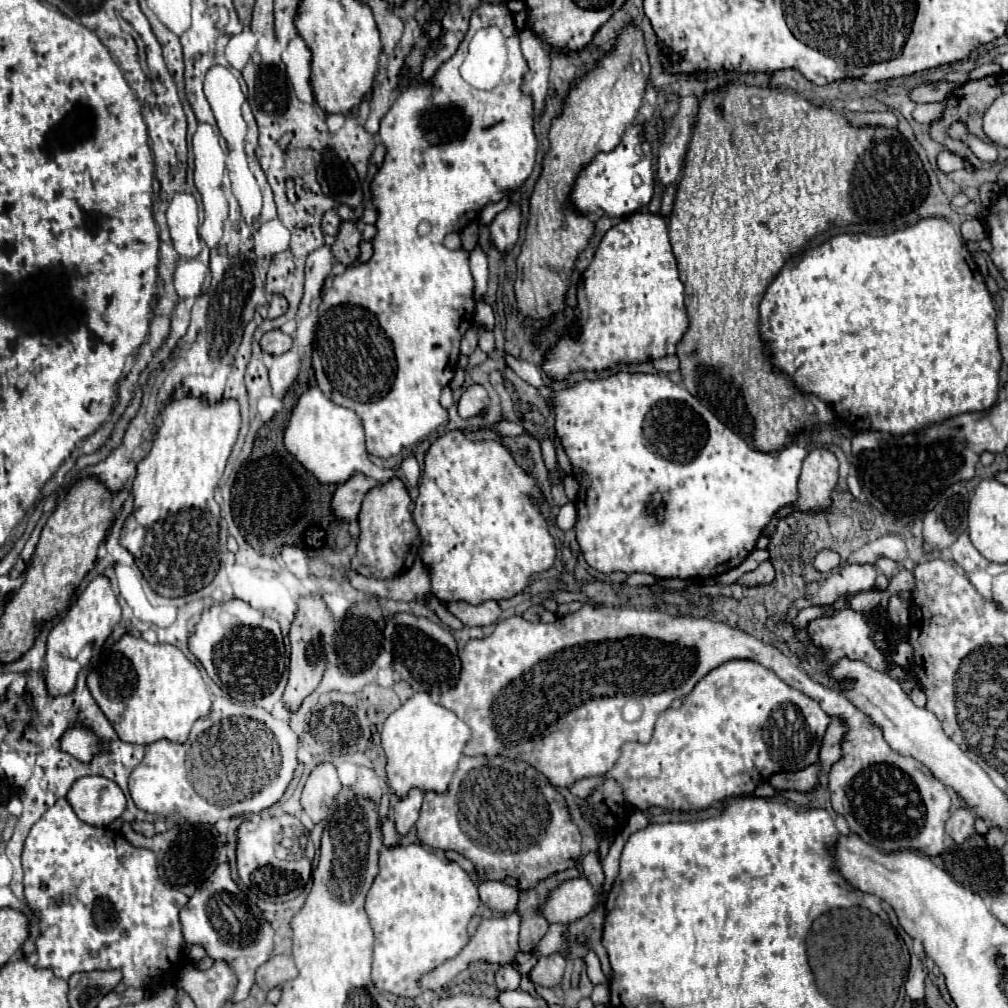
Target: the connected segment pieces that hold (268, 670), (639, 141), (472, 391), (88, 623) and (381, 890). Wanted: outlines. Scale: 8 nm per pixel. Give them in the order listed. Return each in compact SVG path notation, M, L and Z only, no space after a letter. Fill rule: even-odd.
M230 599L226 603L212 605L210 609L206 609L202 613L202 619L194 627L194 633L188 637L188 649L204 665L210 679L238 701L256 701L272 693L284 671L284 641L278 621L264 615L262 611L252 609L240 599Z
M630 127L616 149L608 153L598 153L590 163L586 163L572 185L568 203L580 215L590 215L604 211L608 217L626 217L644 207L656 188L651 145L642 137L642 127ZM614 167L620 167L614 175Z
M472 385L462 393L462 397L458 401L458 415L462 419L476 417L486 409L488 403L490 403L490 397L488 397L486 389L478 387L478 385Z
M106 575L94 577L88 587L76 597L66 615L58 625L48 633L48 651L46 651L46 685L50 695L66 695L76 687L76 675L82 667L88 665L94 651L98 651L106 637L112 633L114 625L120 621L120 603L118 595L112 591L110 579Z
M426 845L382 847L380 873L366 897L366 913L376 937L374 985L398 997L420 997L422 975L456 957L464 947L472 909L476 909L476 883L458 863L440 859Z

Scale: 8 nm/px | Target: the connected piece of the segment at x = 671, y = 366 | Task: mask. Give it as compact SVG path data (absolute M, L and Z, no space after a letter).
M668 355L668 357L662 357L662 359L654 359L652 365L660 373L672 373L672 371L678 371L678 357L676 355Z

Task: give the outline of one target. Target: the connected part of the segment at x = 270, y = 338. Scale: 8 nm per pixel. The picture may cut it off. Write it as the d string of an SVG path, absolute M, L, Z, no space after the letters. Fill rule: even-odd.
M268 331L260 339L260 347L264 353L270 355L280 355L292 347L292 337L282 333L282 331Z

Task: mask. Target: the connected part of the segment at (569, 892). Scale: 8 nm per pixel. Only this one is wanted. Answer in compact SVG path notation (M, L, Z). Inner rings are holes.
M576 877L560 883L552 895L548 895L548 903L540 907L544 911L544 919L552 923L574 923L592 911L594 905L594 889L586 877Z

